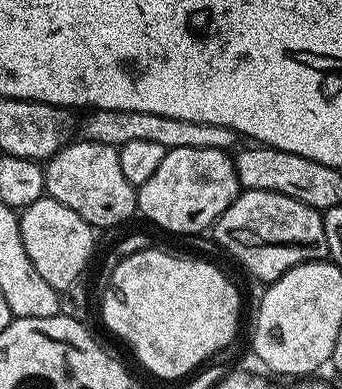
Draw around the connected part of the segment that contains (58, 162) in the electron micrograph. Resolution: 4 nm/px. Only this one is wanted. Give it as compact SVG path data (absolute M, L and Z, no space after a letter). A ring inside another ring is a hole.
M74 141L61 148L43 167L45 189L48 198L75 209L83 221L95 229L117 227L124 219L138 214L137 192L123 177L123 168L119 166L119 150L111 145Z

